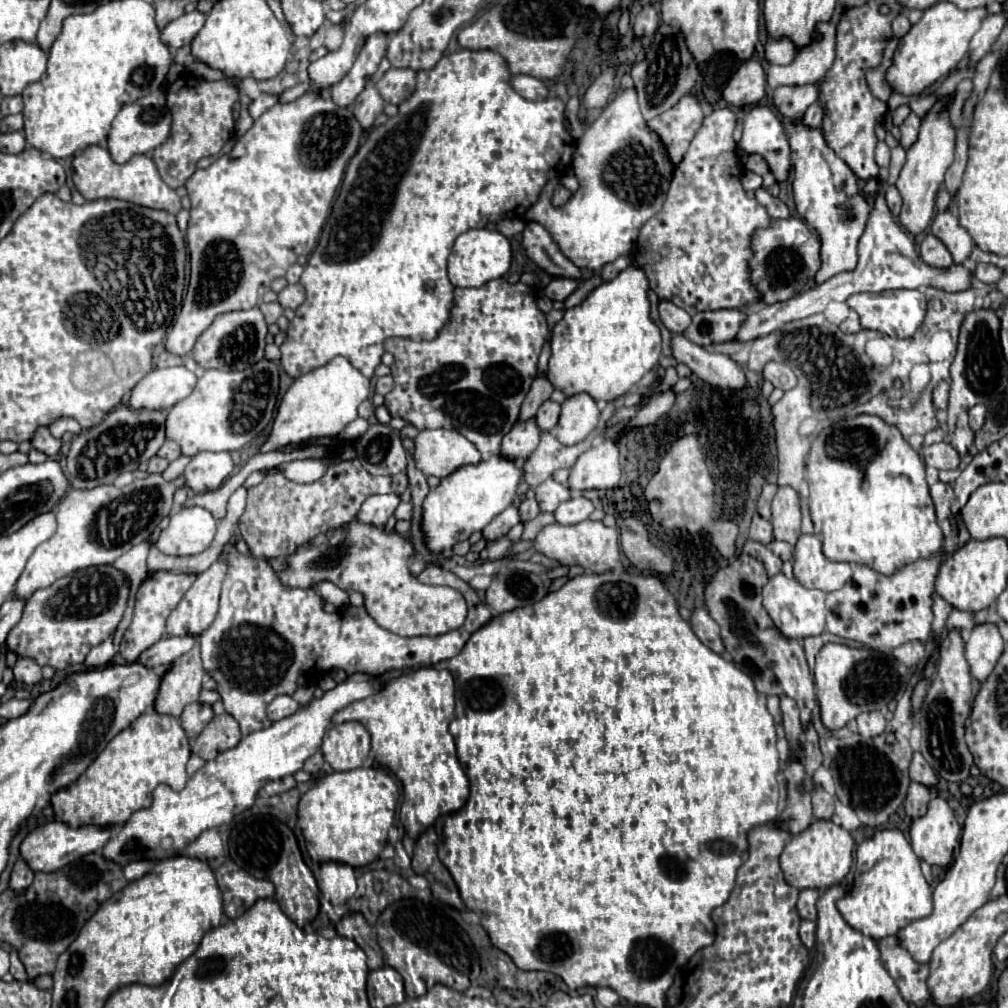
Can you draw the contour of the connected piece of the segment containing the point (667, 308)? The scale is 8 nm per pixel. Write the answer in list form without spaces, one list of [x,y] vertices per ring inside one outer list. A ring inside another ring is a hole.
[[[662,301],[662,303],[658,305],[658,311],[660,311],[660,321],[664,323],[664,327],[666,327],[672,335],[682,335],[682,333],[688,329],[690,321],[692,321],[690,315],[688,315],[684,309],[672,305],[670,301]]]

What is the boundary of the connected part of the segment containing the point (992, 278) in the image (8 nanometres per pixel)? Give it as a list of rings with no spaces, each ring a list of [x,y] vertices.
[[[978,263],[978,265],[974,267],[974,271],[972,271],[972,277],[976,277],[976,279],[982,281],[982,283],[998,283],[1002,275],[1004,275],[1004,273],[1000,273],[998,267],[986,265],[986,263]]]

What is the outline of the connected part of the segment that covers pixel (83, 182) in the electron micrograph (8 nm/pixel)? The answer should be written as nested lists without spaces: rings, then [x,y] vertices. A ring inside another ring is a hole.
[[[92,145],[92,147],[76,153],[72,167],[74,167],[72,181],[74,181],[76,189],[84,195],[84,199],[114,197],[114,199],[132,201],[136,205],[144,205],[150,209],[164,209],[174,215],[182,209],[178,193],[162,181],[158,169],[156,169],[156,163],[148,155],[134,155],[128,163],[118,165],[112,161],[108,149]]]

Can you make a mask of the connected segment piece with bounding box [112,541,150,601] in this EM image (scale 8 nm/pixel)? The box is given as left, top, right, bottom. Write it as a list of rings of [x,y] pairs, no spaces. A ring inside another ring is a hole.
[[[144,541],[136,547],[132,547],[128,553],[124,553],[122,557],[118,557],[112,567],[124,571],[130,575],[131,587],[129,600],[135,600],[135,592],[138,590],[138,585],[144,581],[144,577],[148,577],[148,569],[146,569],[146,557],[150,551],[150,543]]]

